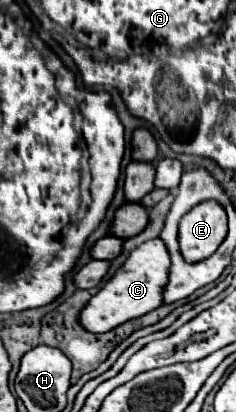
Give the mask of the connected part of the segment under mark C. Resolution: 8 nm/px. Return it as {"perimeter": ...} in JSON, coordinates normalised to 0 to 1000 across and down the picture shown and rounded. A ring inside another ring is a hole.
{"perimeter":[[[665,575],[555,609],[530,643],[445,687],[445,697],[403,721],[386,721],[369,745],[343,755],[335,779],[386,808],[470,803],[496,789],[674,745],[691,735],[682,711],[699,711],[699,682],[716,682],[716,609]]]}

